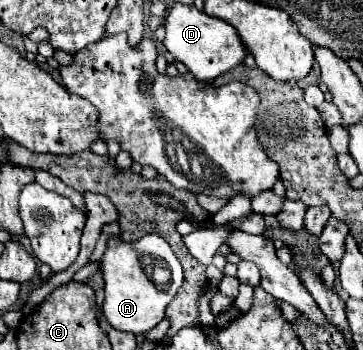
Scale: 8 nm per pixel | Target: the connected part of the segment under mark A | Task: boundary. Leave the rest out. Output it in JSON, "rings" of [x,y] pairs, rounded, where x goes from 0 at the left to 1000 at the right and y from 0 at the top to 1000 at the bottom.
{"rings":[[[399,671],[372,694],[339,694],[306,677],[278,740],[289,797],[284,900],[306,934],[355,951],[405,951],[449,906],[466,860],[504,809],[504,769],[466,694],[438,671]]]}

